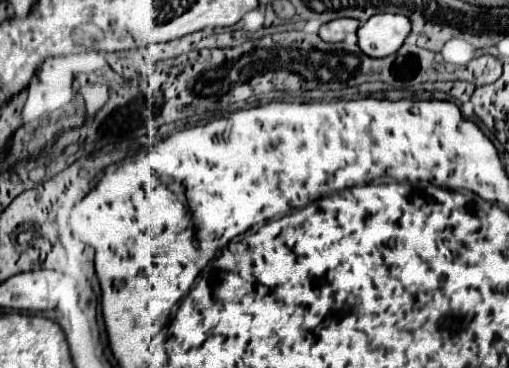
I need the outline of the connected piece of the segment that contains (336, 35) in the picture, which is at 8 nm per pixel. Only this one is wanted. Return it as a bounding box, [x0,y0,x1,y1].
[318,18,360,42]

